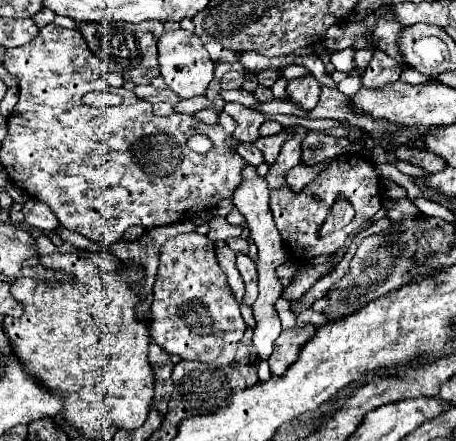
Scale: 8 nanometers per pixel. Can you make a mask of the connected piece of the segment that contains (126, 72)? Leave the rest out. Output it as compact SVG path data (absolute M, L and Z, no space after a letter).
M148 20L140 24L128 22L78 22L78 30L84 36L88 48L102 60L106 60L106 68L114 72L122 72L126 80L134 84L150 84L152 78L160 76L158 62L156 62L156 42L162 34L162 22Z

